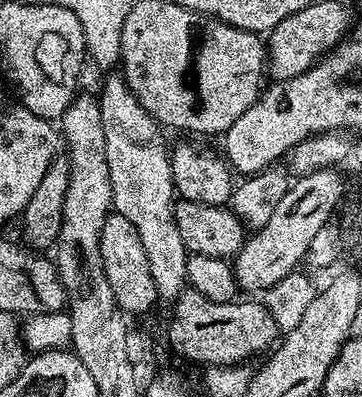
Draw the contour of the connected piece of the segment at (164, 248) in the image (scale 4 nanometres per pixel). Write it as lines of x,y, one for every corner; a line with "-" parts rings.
107,76
103,82
103,91
97,94
101,110
102,123
105,126
105,156
108,158
109,180
112,184
112,207
114,213
123,214
125,220
137,228
145,256
149,260
149,270
153,272
155,293
160,299
174,300
187,286
187,259
189,251
181,232
175,223
175,204
177,191
175,177
171,175
171,155
163,147
163,134
160,123
137,100
135,93
127,87
127,79
122,76

